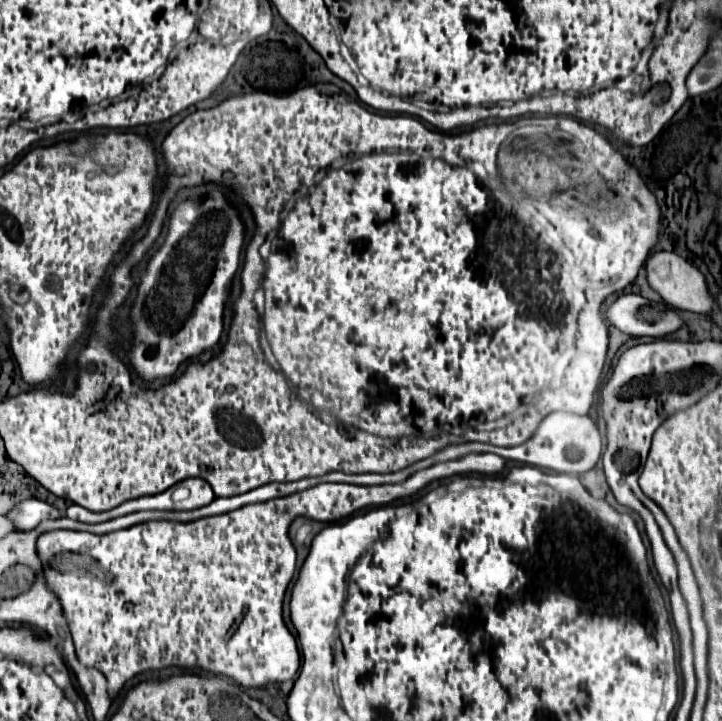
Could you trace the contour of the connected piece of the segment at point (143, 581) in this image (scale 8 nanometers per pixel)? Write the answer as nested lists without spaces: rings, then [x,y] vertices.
[[[466,454],[458,460],[438,462],[398,484],[318,484],[270,502],[242,506],[234,510],[234,516],[220,514],[194,522],[144,522],[102,536],[74,530],[44,532],[36,540],[36,550],[44,566],[46,586],[58,596],[58,600],[62,596],[60,606],[70,628],[78,660],[86,668],[96,668],[106,676],[111,699],[116,698],[126,682],[137,674],[158,672],[168,666],[200,668],[214,676],[232,678],[244,688],[266,688],[294,678],[300,668],[296,638],[288,630],[282,616],[284,596],[296,572],[296,550],[288,538],[288,526],[296,516],[336,522],[360,508],[390,504],[398,498],[410,496],[440,478],[468,472],[498,474],[504,466],[506,460],[496,454]]]

